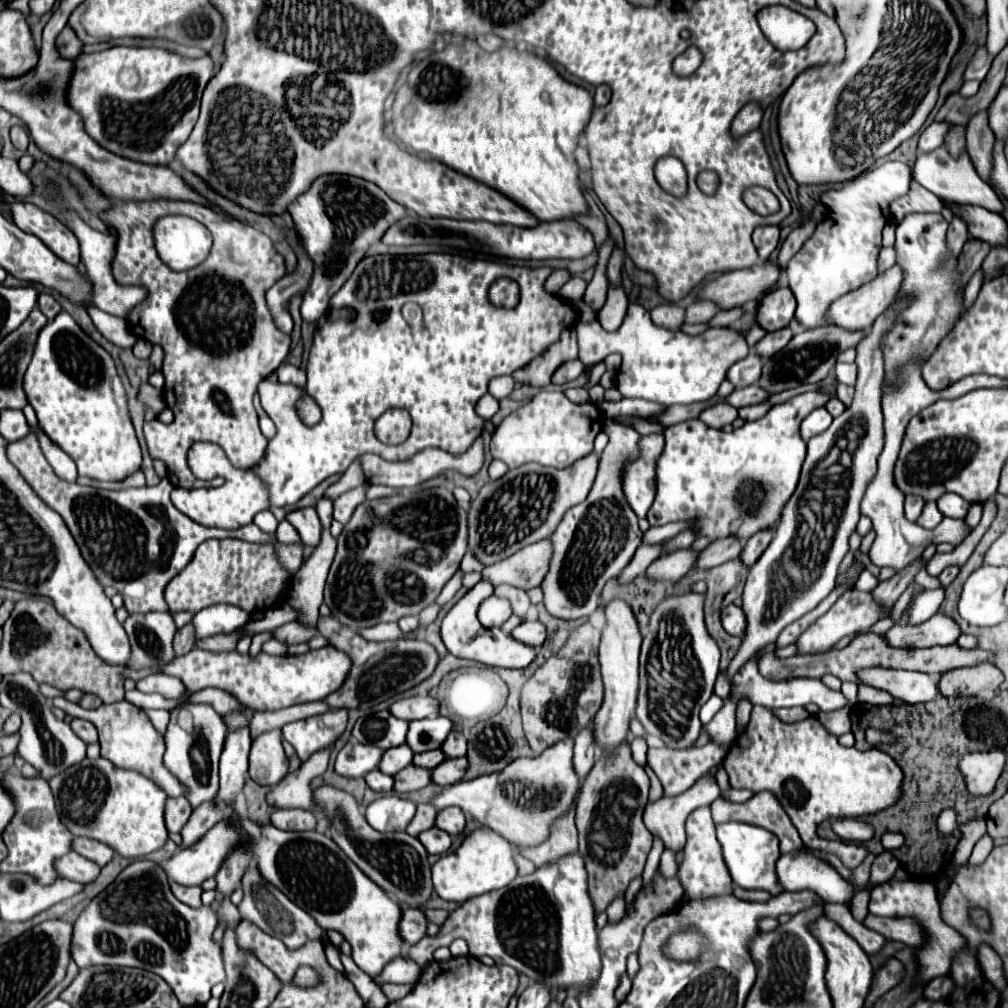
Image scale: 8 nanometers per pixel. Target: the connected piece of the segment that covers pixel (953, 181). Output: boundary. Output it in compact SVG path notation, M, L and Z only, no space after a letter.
M942 144L940 148L920 154L914 168L912 168L912 178L916 182L920 182L924 188L928 188L932 194L936 194L938 198L944 200L952 200L958 204L974 204L974 206L984 206L986 210L992 212L1002 212L1002 202L1000 198L994 194L994 190L978 176L968 152L960 152L960 156L952 156L946 148L946 144Z

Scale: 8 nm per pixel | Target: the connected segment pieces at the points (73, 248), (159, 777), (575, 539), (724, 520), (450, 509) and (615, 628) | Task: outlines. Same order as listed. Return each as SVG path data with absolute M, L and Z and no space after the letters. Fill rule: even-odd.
M14 202L12 216L14 224L20 230L38 236L58 258L72 266L78 266L80 246L74 232L70 232L66 224L60 224L60 220L54 218L50 212L44 212L30 202Z
M54 698L54 706L64 710L70 718L86 718L90 720L100 734L100 746L102 746L102 758L108 758L112 764L136 770L142 776L156 782L168 796L184 796L184 786L164 768L162 756L164 756L164 740L152 726L146 712L128 700L120 700L114 704L102 704L100 708L86 709L78 706L76 702L68 702L64 698Z
M606 420L604 432L610 436L610 442L600 456L598 476L588 498L572 506L552 534L554 556L552 568L542 582L544 604L552 616L564 620L590 616L600 604L604 584L626 568L642 542L638 516L632 512L622 492L624 466L640 456L640 434L630 426L620 426L610 420Z
M806 392L784 404L772 406L766 416L746 422L734 432L706 426L700 420L686 420L664 430L664 452L658 460L656 500L648 510L650 526L698 518L694 528L712 540L730 534L748 540L780 518L780 512L796 490L806 442L800 436L800 422L834 394Z
M446 486L428 490L402 490L390 498L366 500L356 508L342 534L338 536L336 558L332 562L328 582L324 588L324 602L332 616L352 630L376 626L380 622L398 622L402 616L420 614L426 606L436 602L444 584L458 570L466 554L468 526L466 510L460 508Z
M614 598L604 608L604 630L600 640L600 668L604 680L604 702L594 718L598 752L614 750L620 742L628 740L628 726L632 718L632 710L636 708L636 692L638 692L638 654L642 644L642 634L636 622L636 616L626 600Z

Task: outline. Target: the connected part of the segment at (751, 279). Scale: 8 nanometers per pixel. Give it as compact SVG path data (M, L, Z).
M770 260L754 264L754 268L726 272L702 288L700 300L712 300L722 310L744 306L770 292L780 276L782 268Z

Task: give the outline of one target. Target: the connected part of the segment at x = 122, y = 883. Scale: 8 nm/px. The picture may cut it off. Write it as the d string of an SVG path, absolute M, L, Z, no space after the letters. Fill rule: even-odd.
M136 860L120 872L112 884L102 890L82 910L74 922L72 934L72 958L80 968L86 966L136 966L150 970L166 980L182 1006L204 1006L210 998L210 988L224 982L224 966L220 956L220 944L214 944L212 932L216 930L216 914L212 906L190 908L182 904L172 892L166 872L152 860Z

